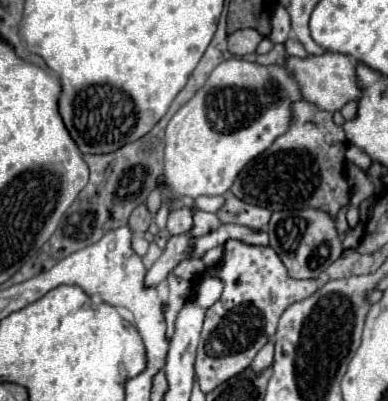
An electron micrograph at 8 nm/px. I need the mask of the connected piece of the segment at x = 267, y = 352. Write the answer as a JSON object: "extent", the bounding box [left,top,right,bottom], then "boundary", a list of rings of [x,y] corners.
{"extent":[252,341,274,373],"boundary":[[[268,341],[268,343],[258,351],[258,355],[254,357],[252,369],[254,369],[256,373],[260,373],[262,369],[266,369],[266,367],[272,365],[272,357],[274,357],[274,343]]]}

